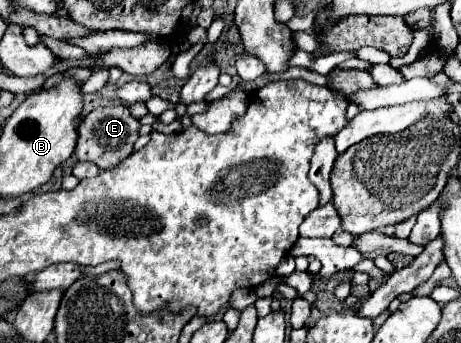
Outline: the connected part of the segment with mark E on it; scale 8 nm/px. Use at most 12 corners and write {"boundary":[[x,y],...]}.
{"boundary":[[126,106],[96,108],[78,128],[78,160],[116,168],[140,122]]}

